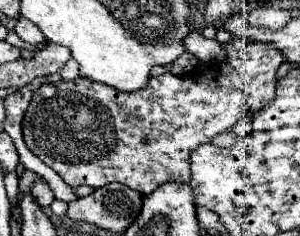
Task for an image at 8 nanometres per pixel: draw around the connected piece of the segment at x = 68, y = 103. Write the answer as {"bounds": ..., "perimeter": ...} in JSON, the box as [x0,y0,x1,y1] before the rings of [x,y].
{"bounds":[22,36,284,196],"perimeter":[[[234,36],[226,46],[232,46],[232,50],[238,50],[238,52],[234,52],[232,56],[228,56],[228,62],[222,62],[220,66],[212,66],[212,68],[208,68],[208,70],[202,70],[200,74],[194,72],[194,74],[186,74],[186,76],[174,76],[174,74],[154,76],[154,78],[150,78],[148,86],[146,86],[144,90],[140,90],[140,92],[128,92],[128,94],[126,94],[126,92],[118,92],[116,88],[110,88],[110,86],[104,86],[104,84],[96,84],[96,82],[86,80],[86,78],[76,78],[76,80],[70,80],[70,82],[60,80],[60,82],[56,82],[56,84],[40,86],[40,88],[34,92],[34,96],[32,96],[32,100],[30,100],[30,106],[28,106],[28,110],[26,110],[26,114],[24,114],[24,120],[22,120],[24,142],[26,142],[26,146],[28,146],[46,166],[50,166],[54,172],[58,172],[58,174],[64,178],[64,182],[66,182],[68,186],[82,186],[82,184],[86,184],[86,186],[92,186],[92,188],[100,188],[100,186],[106,186],[106,184],[110,184],[110,182],[120,182],[120,184],[124,184],[124,186],[128,186],[128,188],[132,188],[132,190],[136,190],[136,192],[142,192],[142,194],[146,196],[146,194],[154,192],[158,186],[162,186],[162,184],[166,184],[166,182],[178,182],[178,184],[186,182],[186,184],[188,184],[188,182],[190,182],[190,152],[192,152],[196,146],[202,146],[202,144],[212,142],[214,136],[218,136],[218,134],[230,130],[230,128],[236,124],[236,120],[238,120],[244,112],[256,112],[256,110],[260,110],[262,106],[266,106],[266,104],[274,98],[276,72],[278,72],[280,64],[284,62],[284,58],[280,56],[280,52],[274,50],[272,46],[266,46],[266,44],[246,42],[246,40]]]}

